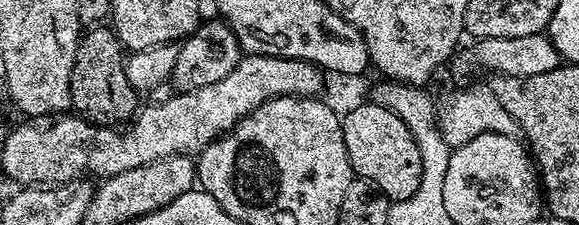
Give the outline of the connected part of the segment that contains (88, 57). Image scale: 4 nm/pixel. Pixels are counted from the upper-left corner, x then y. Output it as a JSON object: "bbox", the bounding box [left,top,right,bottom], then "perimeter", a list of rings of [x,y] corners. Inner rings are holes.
{"bbox":[71,24,140,128],"perimeter":[[[95,24],[88,30],[91,31],[88,34],[86,31],[80,37],[75,53],[71,73],[71,104],[74,113],[86,118],[88,122],[94,122],[97,126],[119,128],[135,117],[140,105],[140,95],[129,84],[123,71],[125,50],[119,45],[114,29]]]}

